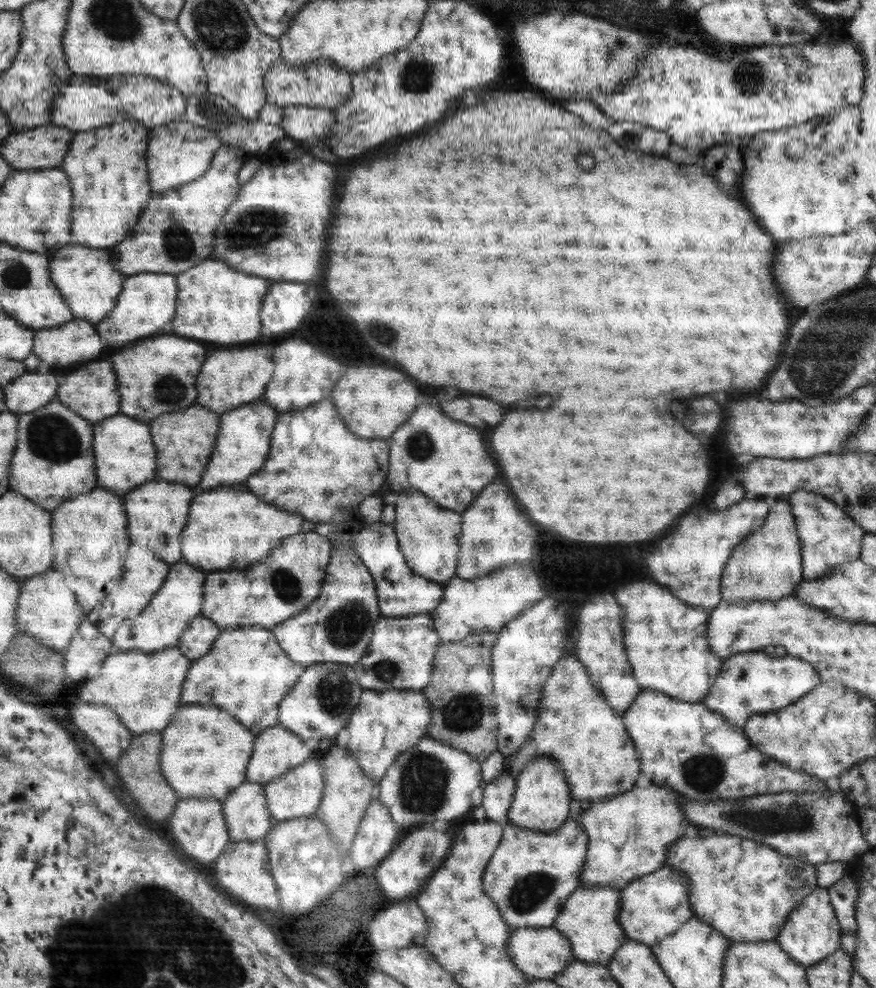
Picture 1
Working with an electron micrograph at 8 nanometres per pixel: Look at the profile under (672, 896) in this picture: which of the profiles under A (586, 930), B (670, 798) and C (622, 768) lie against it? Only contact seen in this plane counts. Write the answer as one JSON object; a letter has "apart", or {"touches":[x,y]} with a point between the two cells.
{"A":{"touches":[617,917]},"B":{"touches":[639,876]},"C":"apart"}

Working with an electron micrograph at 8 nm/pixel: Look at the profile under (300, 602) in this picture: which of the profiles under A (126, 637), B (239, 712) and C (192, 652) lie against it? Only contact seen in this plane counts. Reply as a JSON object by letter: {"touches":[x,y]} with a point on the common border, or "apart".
{"A":{"touches":[201,594]},"B":{"touches":[247,626]},"C":{"touches":[210,621]}}

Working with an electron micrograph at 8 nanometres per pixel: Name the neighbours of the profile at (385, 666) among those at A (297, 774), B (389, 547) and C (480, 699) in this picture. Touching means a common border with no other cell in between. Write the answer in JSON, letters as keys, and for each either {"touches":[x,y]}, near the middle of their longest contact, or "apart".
{"A":"apart","B":{"touches":[404,615]},"C":{"touches":[431,667]}}

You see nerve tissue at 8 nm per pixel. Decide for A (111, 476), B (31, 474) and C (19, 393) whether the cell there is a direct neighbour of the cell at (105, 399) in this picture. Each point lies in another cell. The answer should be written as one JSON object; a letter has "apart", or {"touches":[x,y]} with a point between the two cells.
{"A":{"touches":[104,418]},"B":{"touches":[72,412]},"C":{"touches":[56,390]}}

